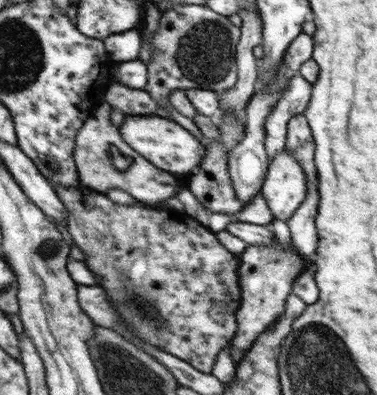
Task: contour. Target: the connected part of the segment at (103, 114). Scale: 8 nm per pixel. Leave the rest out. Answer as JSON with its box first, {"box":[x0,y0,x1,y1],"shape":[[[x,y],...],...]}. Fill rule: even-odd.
{"box":[75,100,181,206],"shape":[[[104,100],[95,109],[94,116],[85,121],[76,137],[75,164],[78,166],[81,186],[103,195],[109,189],[120,189],[130,193],[139,202],[155,206],[181,194],[175,174],[164,173],[152,163],[148,163],[142,155],[136,155],[136,151],[132,151],[132,147],[126,145],[123,134],[119,132],[119,126],[111,121],[111,110],[111,105]],[[108,151],[112,154],[113,163],[110,163]]]}

